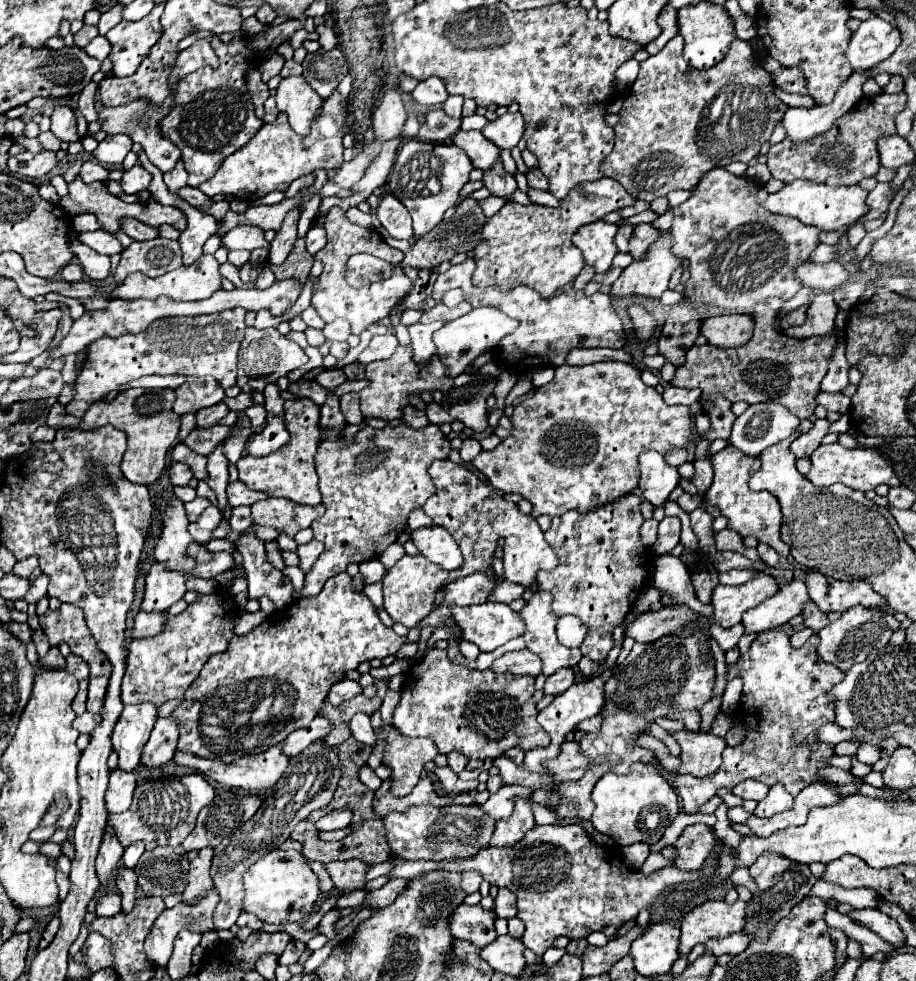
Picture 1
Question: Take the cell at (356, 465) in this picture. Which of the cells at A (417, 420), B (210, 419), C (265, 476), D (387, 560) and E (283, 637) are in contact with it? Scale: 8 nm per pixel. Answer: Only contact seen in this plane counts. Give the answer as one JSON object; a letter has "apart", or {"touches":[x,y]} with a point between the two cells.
{"A":{"touches":[416,429]},"B":"apart","C":{"touches":[317,473]},"D":{"touches":[386,548]},"E":{"touches":[323,586]}}

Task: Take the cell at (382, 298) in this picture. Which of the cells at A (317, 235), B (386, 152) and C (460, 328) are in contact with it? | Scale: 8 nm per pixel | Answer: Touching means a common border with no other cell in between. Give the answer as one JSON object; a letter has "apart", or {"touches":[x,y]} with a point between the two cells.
{"A":{"touches":[326,241]},"B":{"touches":[335,208]},"C":"apart"}

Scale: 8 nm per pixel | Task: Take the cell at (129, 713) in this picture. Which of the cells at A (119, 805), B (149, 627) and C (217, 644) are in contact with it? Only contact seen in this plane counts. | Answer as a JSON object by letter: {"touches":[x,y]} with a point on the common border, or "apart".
{"A":{"touches":[125,770]},"B":"apart","C":{"touches":[143,702]}}

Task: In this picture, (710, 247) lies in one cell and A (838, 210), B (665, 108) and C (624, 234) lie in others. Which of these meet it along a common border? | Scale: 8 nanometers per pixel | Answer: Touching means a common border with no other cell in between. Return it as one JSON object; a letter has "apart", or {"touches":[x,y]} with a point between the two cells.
{"A":{"touches":[788,216]},"B":{"touches":[706,172]},"C":"apart"}

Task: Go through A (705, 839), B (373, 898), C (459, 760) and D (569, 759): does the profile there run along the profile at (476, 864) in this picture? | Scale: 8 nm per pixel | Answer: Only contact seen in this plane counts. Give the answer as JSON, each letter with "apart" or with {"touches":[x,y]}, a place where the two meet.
{"A":{"touches":[686,870]},"B":{"touches":[400,877]},"C":"apart","D":"apart"}

